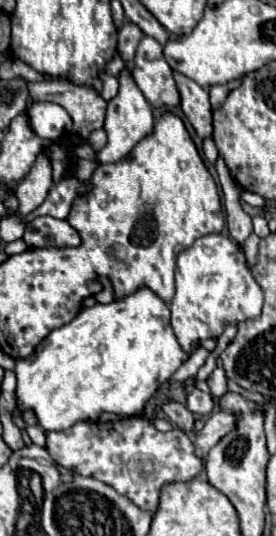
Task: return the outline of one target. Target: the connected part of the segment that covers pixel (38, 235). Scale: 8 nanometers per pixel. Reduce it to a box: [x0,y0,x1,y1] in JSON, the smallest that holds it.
[23,216,81,248]

